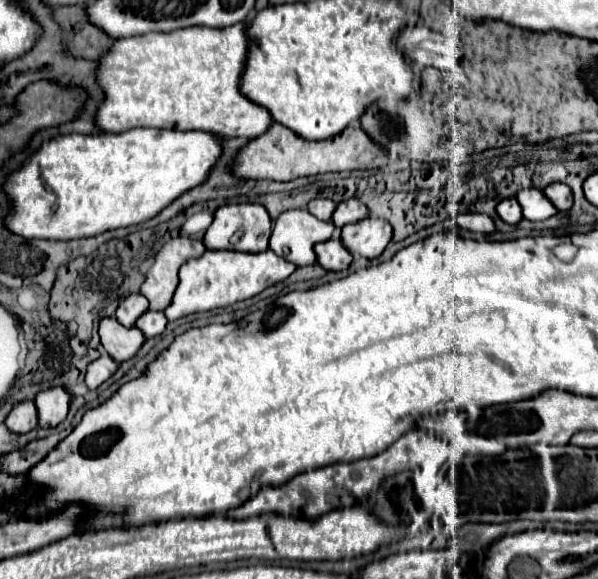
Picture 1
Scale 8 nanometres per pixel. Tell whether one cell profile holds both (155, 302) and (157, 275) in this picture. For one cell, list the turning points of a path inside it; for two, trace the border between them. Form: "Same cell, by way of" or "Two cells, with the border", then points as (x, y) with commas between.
Same cell, by way of (167, 289)

